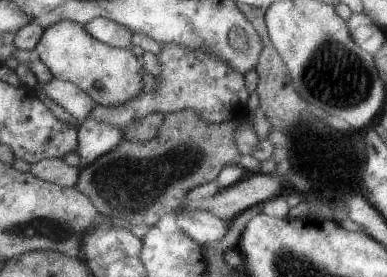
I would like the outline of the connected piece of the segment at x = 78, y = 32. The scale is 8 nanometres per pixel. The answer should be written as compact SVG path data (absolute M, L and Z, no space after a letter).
M65 19L64 21L52 24L42 34L41 42L36 46L41 60L47 64L55 77L64 81L71 81L78 84L85 92L88 92L97 105L112 107L113 105L125 105L134 98L140 97L143 93L143 76L146 68L139 62L139 58L133 54L130 47L114 47L110 44L97 40L81 23Z

